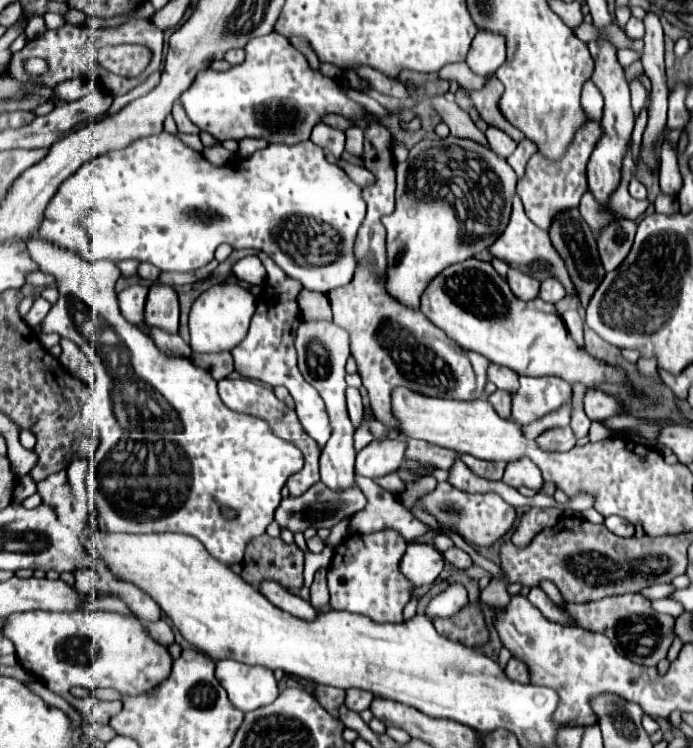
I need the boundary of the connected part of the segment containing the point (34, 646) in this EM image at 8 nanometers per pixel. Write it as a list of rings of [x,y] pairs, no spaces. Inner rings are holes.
[[[34,610],[34,612],[16,612],[14,616],[8,616],[4,636],[8,636],[14,646],[20,664],[38,676],[52,692],[60,694],[72,708],[76,708],[82,718],[88,724],[96,726],[108,726],[110,718],[116,716],[122,710],[122,702],[102,702],[94,696],[94,690],[98,688],[114,688],[122,696],[138,696],[154,690],[158,684],[170,676],[172,670],[172,656],[166,646],[156,642],[144,628],[142,622],[138,622],[130,614],[116,614],[116,612],[84,612],[84,610],[74,610],[74,612],[44,612],[44,610]],[[72,686],[82,686],[90,694],[84,698],[74,698],[70,694]]]

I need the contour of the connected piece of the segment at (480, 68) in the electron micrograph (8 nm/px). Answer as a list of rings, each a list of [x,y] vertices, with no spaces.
[[[480,30],[472,40],[470,56],[466,58],[468,66],[480,76],[488,76],[498,66],[502,66],[504,60],[506,60],[506,38],[490,30]]]

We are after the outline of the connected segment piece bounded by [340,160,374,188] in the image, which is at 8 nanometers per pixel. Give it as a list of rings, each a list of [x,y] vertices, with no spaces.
[[[340,160],[340,164],[346,168],[346,172],[350,174],[350,178],[352,178],[358,186],[366,188],[368,184],[374,182],[374,174],[372,174],[370,170],[366,170],[366,168],[358,166],[358,164],[350,164],[350,162],[346,162],[346,160]]]

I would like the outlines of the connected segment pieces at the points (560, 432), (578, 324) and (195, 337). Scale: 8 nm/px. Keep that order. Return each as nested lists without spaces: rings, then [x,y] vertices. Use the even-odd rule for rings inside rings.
[[[566,426],[566,428],[552,428],[552,430],[546,430],[542,436],[538,436],[536,444],[544,452],[566,452],[566,450],[574,448],[576,436],[574,436],[570,426]]]
[[[568,310],[568,312],[562,314],[562,320],[564,320],[566,328],[568,328],[568,334],[574,336],[574,342],[576,342],[580,348],[584,348],[584,332],[582,332],[582,324],[584,324],[584,322],[582,322],[580,314],[578,314],[576,310]]]
[[[220,282],[198,296],[190,310],[190,348],[192,352],[230,352],[246,338],[254,314],[254,296],[238,284]]]

